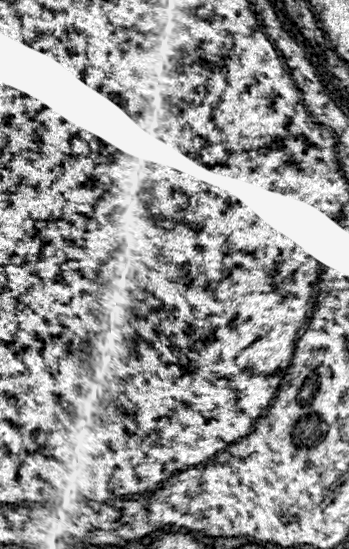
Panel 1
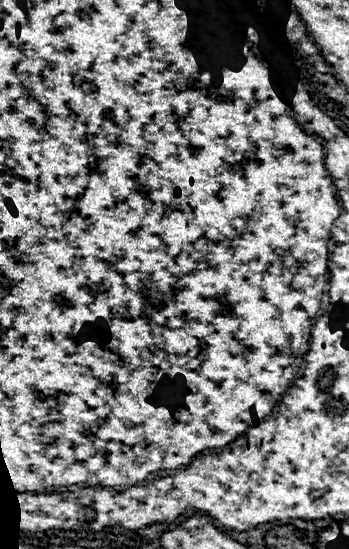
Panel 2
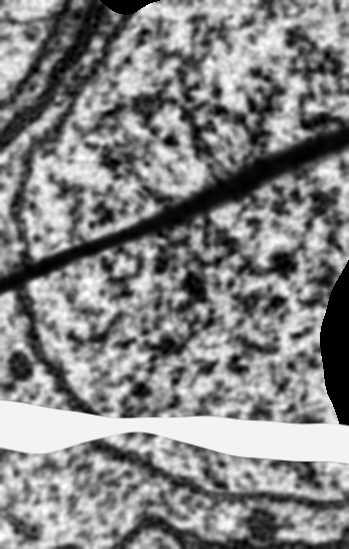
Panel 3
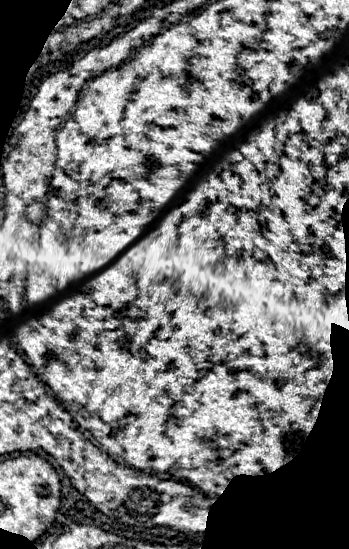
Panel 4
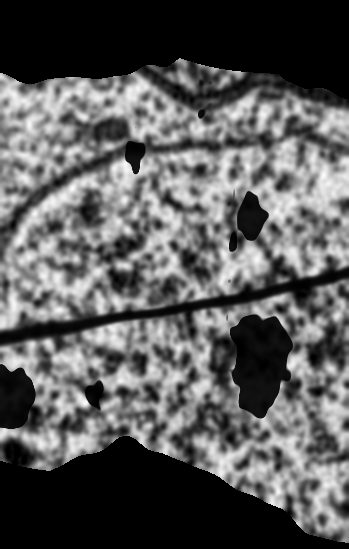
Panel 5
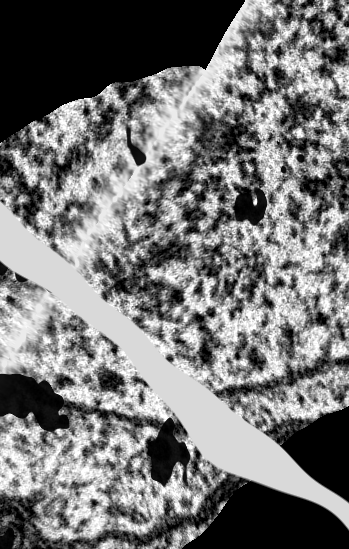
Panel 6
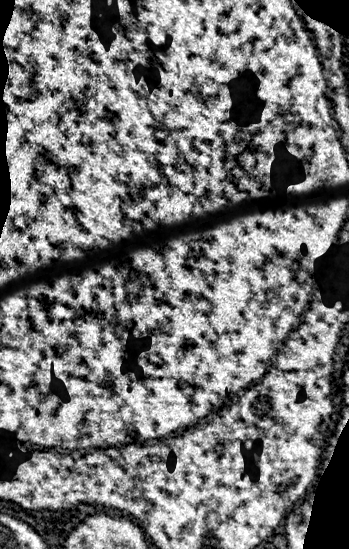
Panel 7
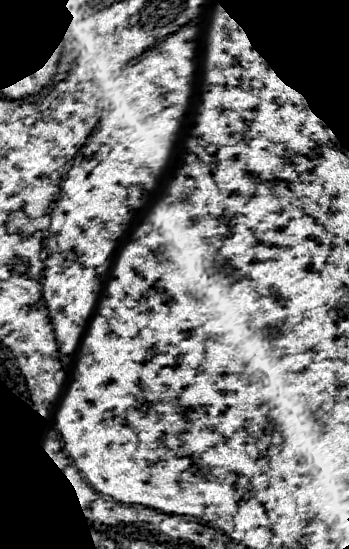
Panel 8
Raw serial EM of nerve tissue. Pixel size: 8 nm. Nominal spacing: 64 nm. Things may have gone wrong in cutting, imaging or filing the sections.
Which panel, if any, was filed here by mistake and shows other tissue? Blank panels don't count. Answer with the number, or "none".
none

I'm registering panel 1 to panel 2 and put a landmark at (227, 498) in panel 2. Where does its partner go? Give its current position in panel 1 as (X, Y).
(210, 513)

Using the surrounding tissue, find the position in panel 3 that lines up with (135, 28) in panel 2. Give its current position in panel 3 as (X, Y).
(217, 31)

